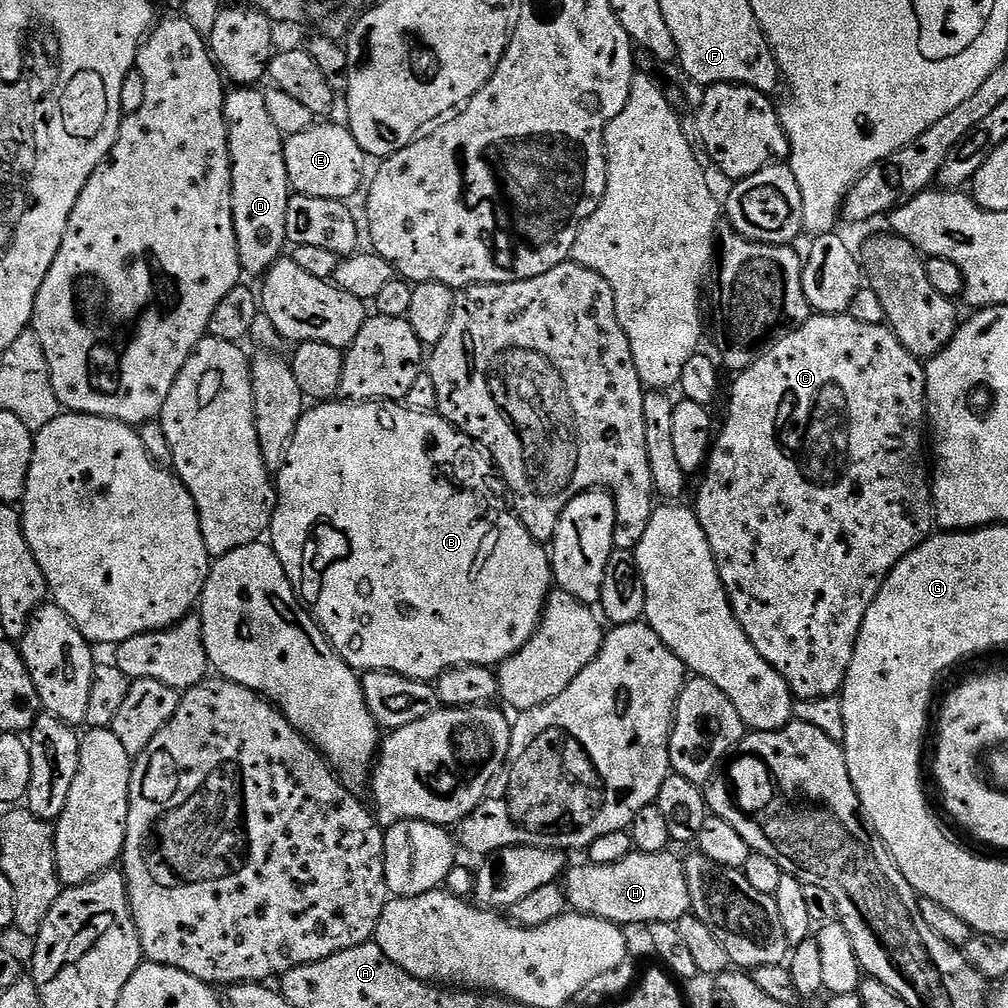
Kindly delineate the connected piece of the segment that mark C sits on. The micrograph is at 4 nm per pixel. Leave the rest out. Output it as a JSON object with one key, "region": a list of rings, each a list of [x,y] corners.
{"region":[[[814,314],[800,328],[794,328],[791,332],[787,332],[785,336],[779,337],[773,343],[767,352],[763,352],[755,362],[744,369],[735,377],[736,380],[732,384],[732,401],[728,404],[728,417],[724,420],[724,429],[719,429],[718,435],[715,437],[712,450],[708,453],[708,462],[703,469],[702,477],[704,481],[700,484],[700,493],[696,496],[696,504],[694,503],[694,511],[698,522],[702,526],[702,530],[706,530],[706,538],[710,542],[710,550],[716,559],[718,566],[718,574],[724,583],[724,589],[728,595],[728,601],[732,603],[734,614],[738,618],[738,622],[742,626],[742,630],[746,630],[746,638],[750,638],[750,642],[754,646],[754,650],[758,650],[758,654],[762,654],[762,658],[766,658],[766,662],[770,662],[770,666],[774,666],[774,670],[778,670],[778,674],[782,674],[782,678],[786,678],[788,689],[791,690],[796,700],[817,700],[818,698],[826,698],[827,696],[835,696],[844,687],[844,679],[850,670],[850,662],[854,658],[854,646],[858,634],[864,627],[864,619],[866,618],[866,610],[870,610],[870,602],[874,602],[874,598],[878,594],[878,590],[884,584],[884,578],[889,570],[898,562],[902,562],[902,558],[906,558],[906,554],[913,552],[924,540],[934,532],[934,509],[932,507],[932,485],[930,483],[929,465],[924,465],[924,456],[926,460],[926,401],[924,398],[924,364],[921,363],[914,353],[902,344],[892,329],[884,324],[867,324],[866,322],[858,322],[853,316],[841,314],[838,316],[826,316],[823,314]]]}

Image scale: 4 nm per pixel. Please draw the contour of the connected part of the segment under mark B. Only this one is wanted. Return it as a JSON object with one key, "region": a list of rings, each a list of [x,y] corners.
{"region":[[[320,402],[309,407],[304,416],[298,422],[298,430],[294,430],[294,438],[288,443],[288,453],[284,459],[284,465],[275,473],[276,485],[276,509],[272,515],[272,527],[270,529],[270,546],[274,554],[278,554],[278,562],[282,562],[282,570],[286,570],[286,578],[290,578],[292,589],[296,592],[301,604],[308,609],[309,614],[316,619],[316,625],[326,634],[326,638],[334,646],[334,650],[341,658],[355,668],[357,673],[365,672],[397,672],[411,680],[427,680],[434,682],[446,670],[457,668],[463,664],[477,664],[483,668],[499,666],[506,658],[510,658],[530,638],[536,629],[540,627],[540,617],[544,614],[544,603],[548,601],[548,593],[554,587],[552,578],[552,562],[550,552],[541,541],[535,540],[526,530],[526,526],[516,515],[515,511],[504,512],[504,496],[506,500],[506,485],[494,471],[489,457],[472,441],[464,432],[459,432],[453,424],[439,414],[431,412],[415,412],[400,402]]]}

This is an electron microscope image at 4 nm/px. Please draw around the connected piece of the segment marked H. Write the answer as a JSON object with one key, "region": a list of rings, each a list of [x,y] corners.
{"region":[[[633,850],[622,862],[613,864],[589,864],[581,862],[580,865],[569,867],[562,887],[568,893],[569,905],[575,911],[584,912],[587,916],[597,916],[609,920],[612,924],[629,926],[628,924],[674,924],[679,925],[682,917],[692,911],[690,902],[690,886],[686,882],[684,873],[684,860],[676,857],[672,850],[660,853],[642,853]]]}

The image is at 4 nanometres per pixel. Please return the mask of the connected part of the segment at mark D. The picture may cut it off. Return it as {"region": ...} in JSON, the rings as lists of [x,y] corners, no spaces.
{"region":[[[236,86],[225,95],[224,117],[232,159],[232,213],[241,269],[256,278],[271,270],[285,255],[286,206],[290,189],[286,174],[284,141],[266,111],[264,92],[256,86]]]}

